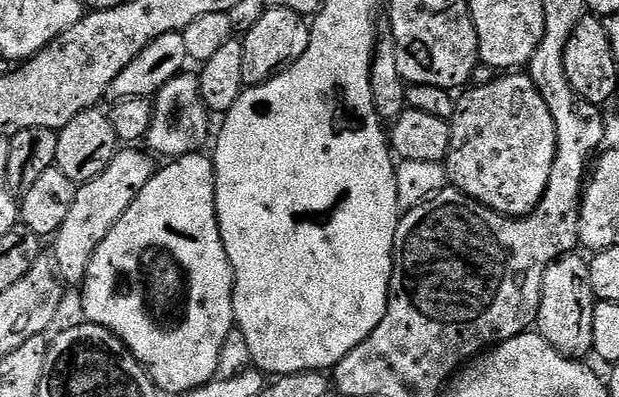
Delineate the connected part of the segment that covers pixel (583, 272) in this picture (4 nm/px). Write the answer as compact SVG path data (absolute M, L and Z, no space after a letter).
M578 254L561 256L548 266L542 283L540 310L536 321L536 331L562 356L569 360L581 361L582 356L590 356L594 351L592 342L592 314L596 297L592 290L589 263Z

